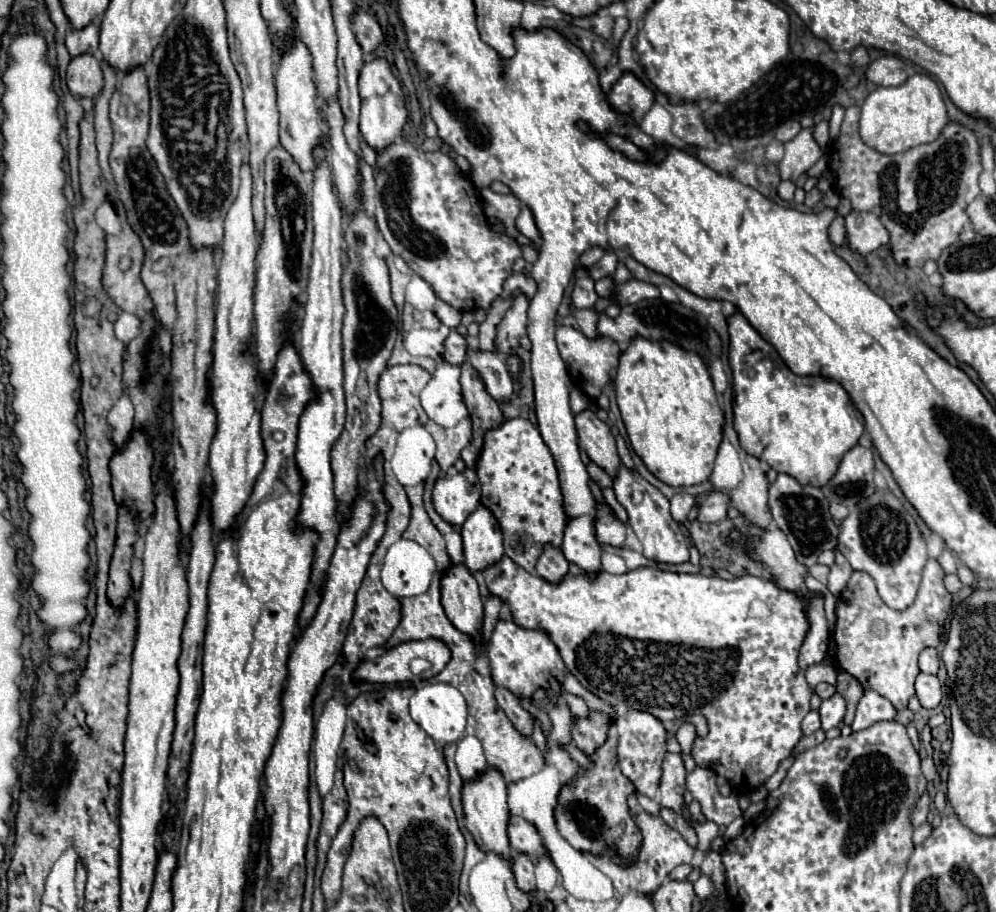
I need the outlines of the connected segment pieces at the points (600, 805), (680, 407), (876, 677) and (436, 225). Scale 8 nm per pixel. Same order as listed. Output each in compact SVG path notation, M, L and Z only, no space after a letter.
M610 734L606 744L590 756L594 760L594 768L576 776L572 786L560 790L554 816L560 836L566 838L576 850L602 854L608 846L614 846L624 862L632 862L638 854L638 844L642 836L626 804L628 794L634 792L634 784L618 768L616 742L616 734Z
M632 340L630 346L622 352L616 378L616 402L620 416L624 420L628 440L634 452L642 458L646 468L662 482L670 486L692 486L704 482L712 474L712 464L716 460L716 450L722 442L722 410L716 400L712 378L704 360L696 352L686 352L668 340Z
M930 558L924 566L922 582L916 602L904 612L888 608L878 592L870 574L854 572L846 590L838 598L834 640L838 646L836 668L852 674L868 690L876 690L888 698L896 710L904 710L914 696L914 680L920 672L918 654L932 646L940 646L944 638L944 622L952 608L952 594L942 584L944 570L938 560Z
M396 140L378 152L374 170L374 216L392 254L402 256L402 260L432 286L434 294L452 308L460 312L470 312L476 308L488 310L502 294L502 284L512 274L512 264L522 256L522 250L514 238L498 234L488 226L472 180L456 168L448 154L422 152L406 140Z

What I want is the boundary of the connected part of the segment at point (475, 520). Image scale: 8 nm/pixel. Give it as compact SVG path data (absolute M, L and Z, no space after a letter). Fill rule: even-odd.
M478 506L462 524L464 564L470 572L480 572L504 556L498 520L486 506Z

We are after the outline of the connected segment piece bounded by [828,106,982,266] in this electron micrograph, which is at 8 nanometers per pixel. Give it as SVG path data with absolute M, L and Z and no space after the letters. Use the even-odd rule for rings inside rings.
M846 108L840 138L828 158L836 190L852 202L852 210L880 216L890 232L892 256L898 264L924 266L926 260L938 260L944 248L958 242L958 234L968 222L966 206L980 194L980 140L970 128L948 122L932 144L888 156L862 142L858 120L860 108Z

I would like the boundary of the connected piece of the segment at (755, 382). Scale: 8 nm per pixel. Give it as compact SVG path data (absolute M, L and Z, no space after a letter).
M734 312L728 324L728 364L734 378L734 430L738 432L742 450L766 460L776 472L794 476L800 484L826 484L834 476L838 460L858 444L864 432L860 410L836 380L794 374L780 360L776 348L740 312Z

